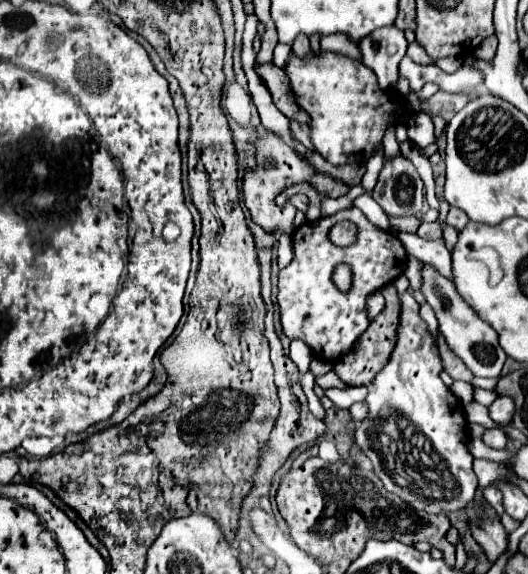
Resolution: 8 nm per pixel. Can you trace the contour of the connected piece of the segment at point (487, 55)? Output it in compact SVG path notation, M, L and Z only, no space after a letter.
M490 35L490 37L486 37L478 47L476 47L476 57L478 59L482 59L482 61L492 61L494 59L494 55L496 55L496 45L498 45L498 39L496 39L496 35Z

